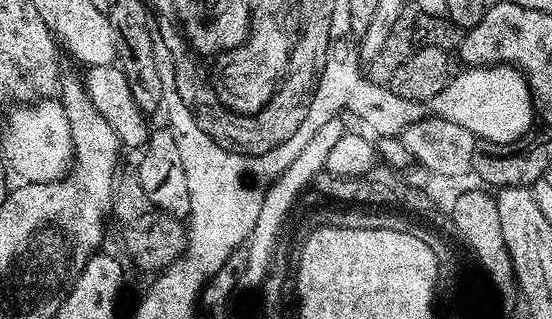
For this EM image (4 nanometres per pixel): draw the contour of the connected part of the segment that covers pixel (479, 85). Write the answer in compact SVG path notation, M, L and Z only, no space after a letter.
M506 64L490 66L471 66L462 69L458 75L453 74L448 85L442 89L432 99L427 102L404 99L393 93L391 86L376 84L372 81L372 89L376 89L376 101L332 101L332 109L336 109L341 114L347 113L349 116L358 117L366 126L370 127L381 137L400 137L408 126L420 122L424 117L431 113L438 118L447 119L456 123L460 127L474 134L479 140L490 142L508 143L514 142L525 134L531 132L533 121L536 121L536 112L532 103L532 93L529 91L528 81L525 80L523 73L515 66Z

